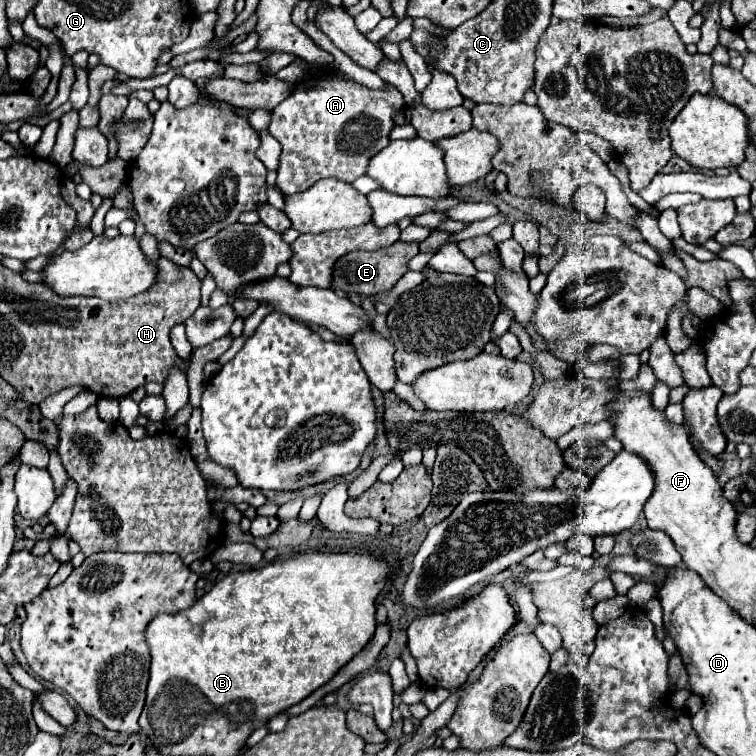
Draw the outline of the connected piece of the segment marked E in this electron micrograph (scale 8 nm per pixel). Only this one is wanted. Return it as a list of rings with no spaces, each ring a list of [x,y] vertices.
[[[396,242],[388,248],[376,250],[376,252],[348,252],[346,256],[338,258],[332,272],[332,288],[348,288],[348,292],[356,292],[362,296],[378,294],[384,290],[390,290],[396,280],[408,270],[406,264],[410,258],[418,254],[418,242]]]

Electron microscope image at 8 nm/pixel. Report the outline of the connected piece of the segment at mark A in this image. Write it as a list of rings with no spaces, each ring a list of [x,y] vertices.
[[[334,70],[320,74],[316,78],[308,78],[302,84],[298,84],[286,100],[282,100],[272,110],[272,122],[270,132],[272,136],[282,144],[280,154],[280,166],[278,166],[278,188],[284,194],[296,194],[304,188],[312,186],[318,180],[324,178],[338,178],[342,182],[352,182],[358,176],[364,174],[364,168],[368,160],[388,146],[390,132],[394,128],[394,112],[402,110],[406,106],[404,96],[398,88],[386,84],[382,90],[370,90],[354,80],[340,78]]]

